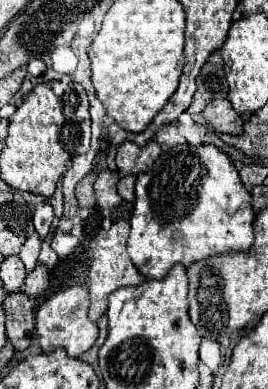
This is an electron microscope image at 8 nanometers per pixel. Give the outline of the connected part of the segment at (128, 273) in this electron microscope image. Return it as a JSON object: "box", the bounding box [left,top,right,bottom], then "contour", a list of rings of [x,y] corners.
{"box":[89,219,145,321],"contour":[[[119,219],[111,225],[111,229],[99,233],[95,237],[93,245],[93,257],[91,257],[91,267],[89,267],[89,293],[91,293],[91,307],[89,307],[89,317],[97,321],[105,311],[107,311],[107,297],[119,287],[137,287],[145,281],[145,277],[135,269],[127,255],[127,237],[129,237],[129,223],[125,219]]]}

